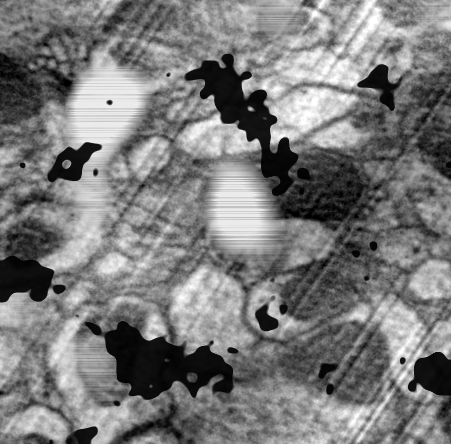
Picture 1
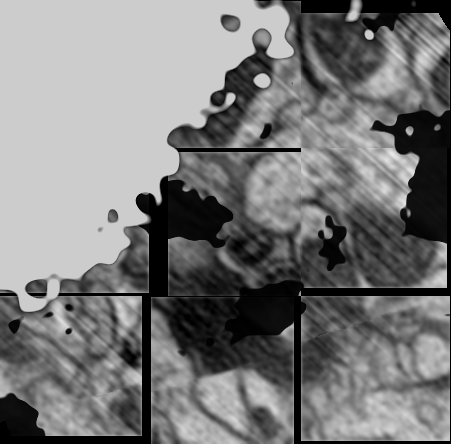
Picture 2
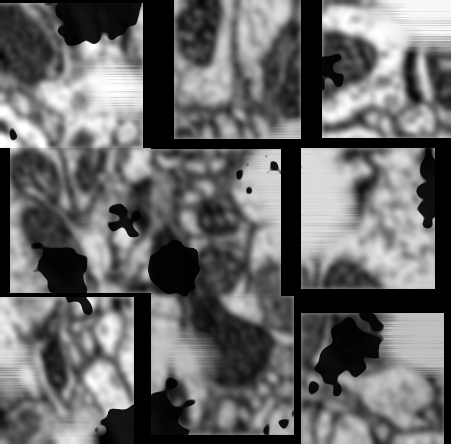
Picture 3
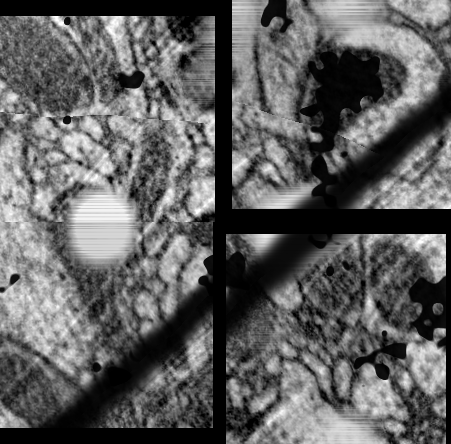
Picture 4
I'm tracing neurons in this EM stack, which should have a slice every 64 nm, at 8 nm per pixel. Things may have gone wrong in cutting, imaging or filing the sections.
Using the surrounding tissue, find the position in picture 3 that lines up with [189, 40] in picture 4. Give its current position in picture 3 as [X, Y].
[188, 2]

